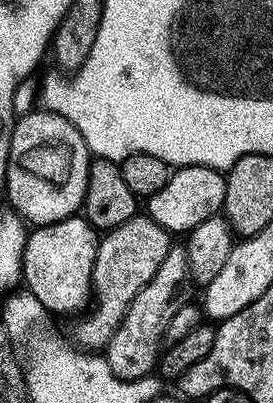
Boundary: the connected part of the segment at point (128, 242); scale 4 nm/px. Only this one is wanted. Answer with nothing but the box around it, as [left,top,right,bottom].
[72,213,171,353]

